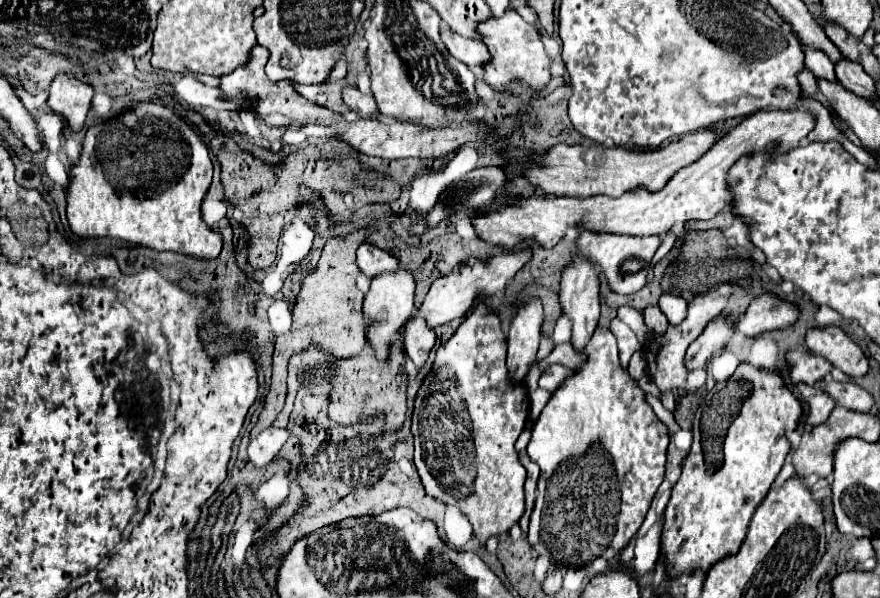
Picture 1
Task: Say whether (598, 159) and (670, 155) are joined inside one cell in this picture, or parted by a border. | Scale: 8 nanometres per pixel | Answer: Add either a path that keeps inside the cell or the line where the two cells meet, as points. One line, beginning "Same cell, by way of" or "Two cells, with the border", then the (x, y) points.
Same cell, by way of (634, 167)

